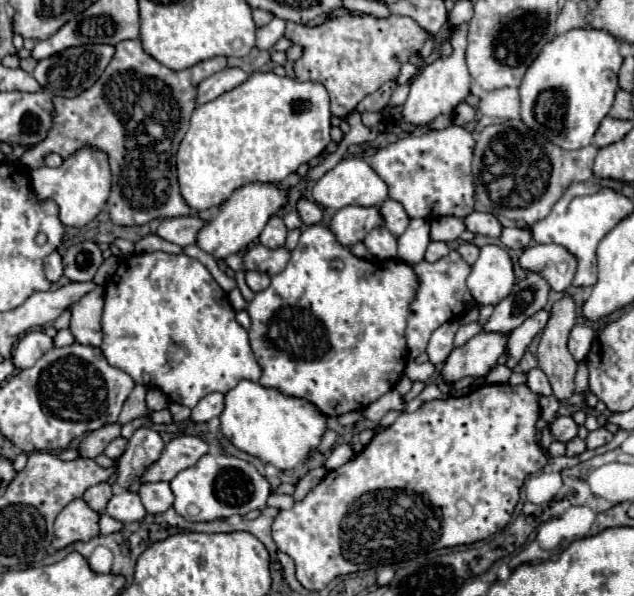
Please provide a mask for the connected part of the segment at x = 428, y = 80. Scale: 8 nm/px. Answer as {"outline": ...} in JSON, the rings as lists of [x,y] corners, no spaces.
{"outline":[[[467,23],[455,27],[453,29],[453,39],[451,39],[453,53],[449,57],[441,57],[441,59],[433,61],[431,65],[427,65],[423,69],[423,73],[411,83],[409,97],[403,103],[403,119],[405,121],[415,123],[415,125],[425,125],[441,113],[451,115],[453,109],[471,93],[471,77],[469,77],[469,71],[467,71],[467,65],[465,65],[467,29],[469,29]]]}

